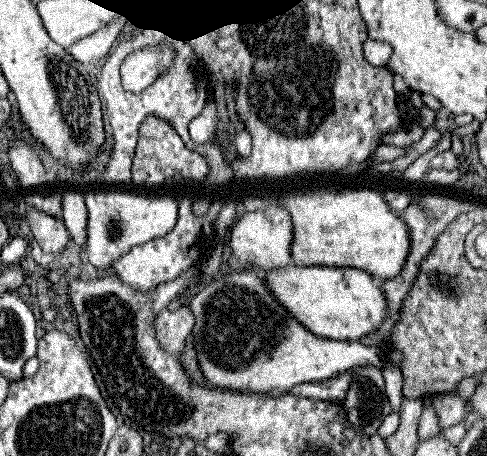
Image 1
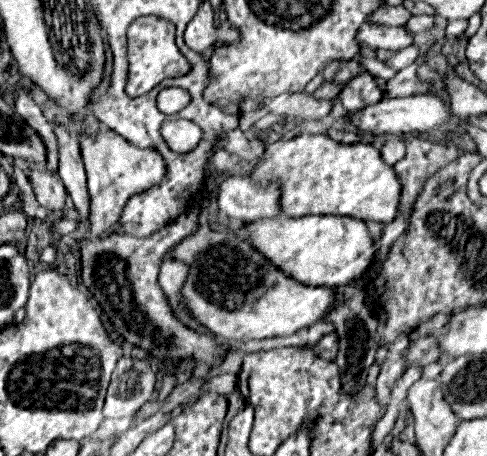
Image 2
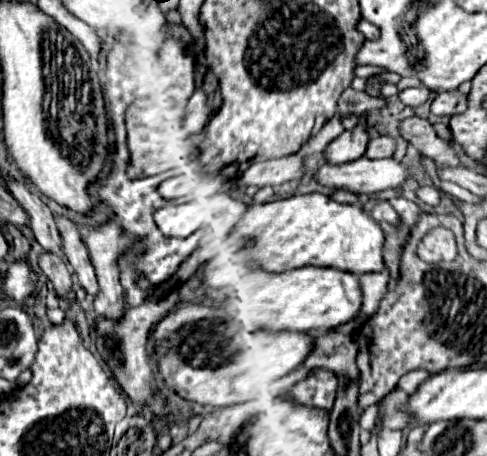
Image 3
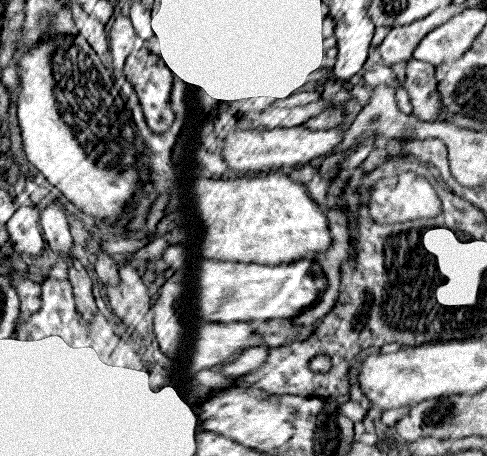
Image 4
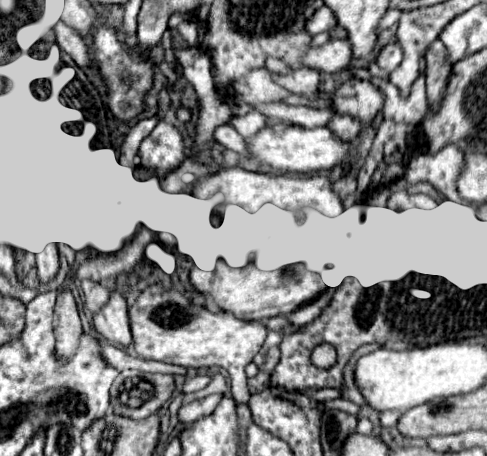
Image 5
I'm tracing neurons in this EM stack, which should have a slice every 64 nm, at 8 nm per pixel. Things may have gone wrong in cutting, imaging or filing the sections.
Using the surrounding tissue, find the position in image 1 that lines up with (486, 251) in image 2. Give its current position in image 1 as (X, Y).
(486, 314)

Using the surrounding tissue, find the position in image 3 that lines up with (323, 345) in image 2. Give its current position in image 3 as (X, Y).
(318, 390)

